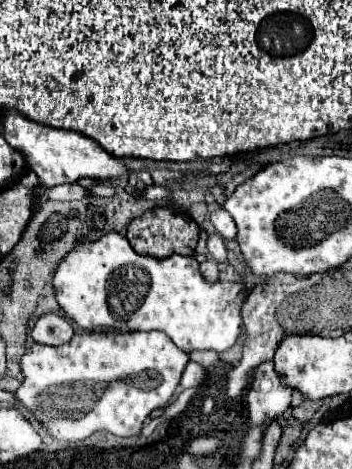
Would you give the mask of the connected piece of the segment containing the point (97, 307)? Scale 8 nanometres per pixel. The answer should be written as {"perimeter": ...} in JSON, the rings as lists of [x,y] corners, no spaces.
{"perimeter":[[[108,233],[98,241],[78,245],[60,261],[54,273],[56,301],[64,309],[66,317],[72,319],[84,331],[164,331],[174,345],[182,351],[192,353],[198,349],[228,351],[242,335],[242,305],[248,297],[244,283],[234,281],[208,281],[200,273],[200,265],[192,255],[172,255],[168,259],[154,259],[140,255],[132,249],[126,237]]]}

